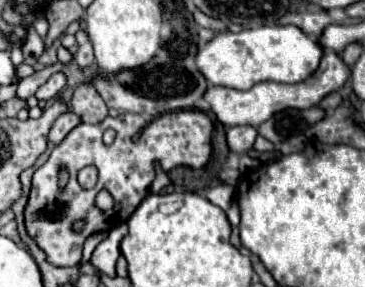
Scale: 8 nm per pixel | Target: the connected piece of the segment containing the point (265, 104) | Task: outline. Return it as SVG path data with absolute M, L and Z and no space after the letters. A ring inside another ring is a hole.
M325 51L317 71L313 71L313 75L309 75L305 81L291 83L291 85L289 83L263 81L263 83L253 85L249 91L237 91L237 89L229 89L229 87L209 87L203 97L209 103L211 111L215 113L217 121L223 123L225 127L237 127L237 125L257 127L265 119L269 119L269 115L273 115L273 111L283 111L285 107L305 109L305 107L317 105L327 93L339 91L345 85L347 77L349 77L349 69L343 65L341 57L333 55L333 51Z

